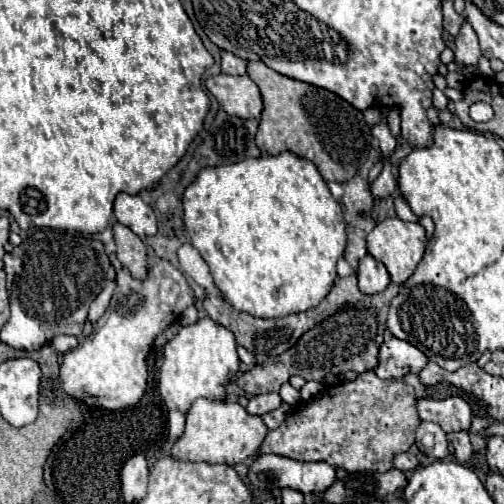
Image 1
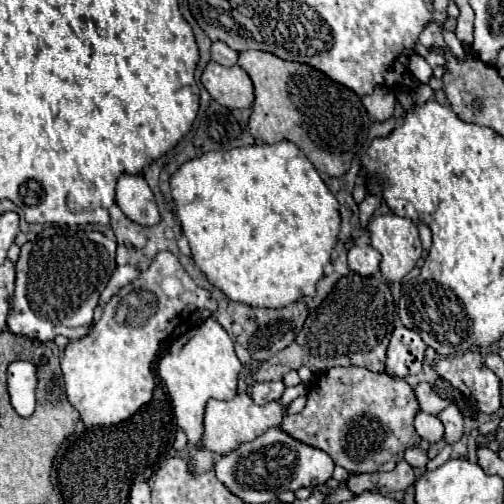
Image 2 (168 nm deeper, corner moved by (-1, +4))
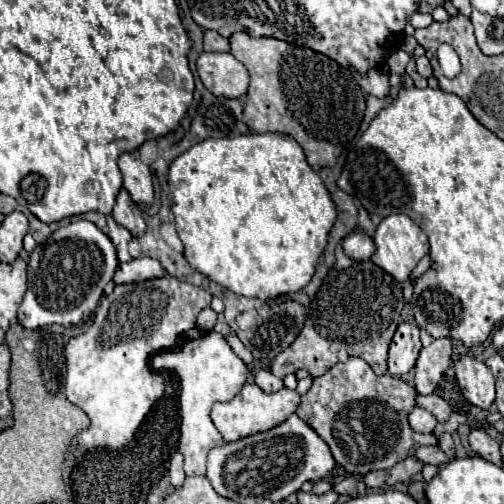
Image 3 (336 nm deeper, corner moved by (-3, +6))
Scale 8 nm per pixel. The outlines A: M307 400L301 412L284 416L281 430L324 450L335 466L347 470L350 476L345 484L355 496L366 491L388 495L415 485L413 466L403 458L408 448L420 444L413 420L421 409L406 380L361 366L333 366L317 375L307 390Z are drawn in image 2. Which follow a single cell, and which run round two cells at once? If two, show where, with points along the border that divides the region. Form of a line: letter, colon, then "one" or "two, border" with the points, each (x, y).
A: two, border (402, 458), (389, 471), (361, 472), (350, 475)

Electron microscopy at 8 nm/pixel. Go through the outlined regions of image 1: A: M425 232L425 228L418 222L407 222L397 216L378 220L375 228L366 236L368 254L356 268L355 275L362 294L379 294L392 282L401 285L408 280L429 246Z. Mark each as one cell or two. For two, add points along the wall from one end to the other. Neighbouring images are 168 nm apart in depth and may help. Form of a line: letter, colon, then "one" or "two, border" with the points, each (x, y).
A: two, border (368, 253), (383, 264), (391, 282)

